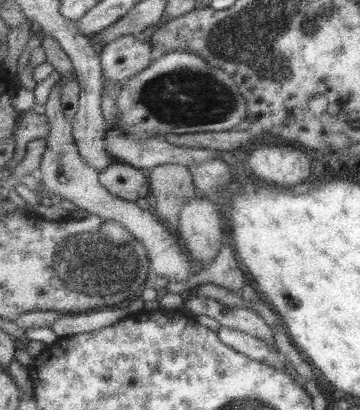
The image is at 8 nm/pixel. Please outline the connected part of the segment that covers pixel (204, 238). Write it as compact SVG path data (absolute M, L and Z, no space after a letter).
M198 194L182 204L176 233L191 261L198 263L200 269L206 268L217 255L223 239L222 215L213 202Z

